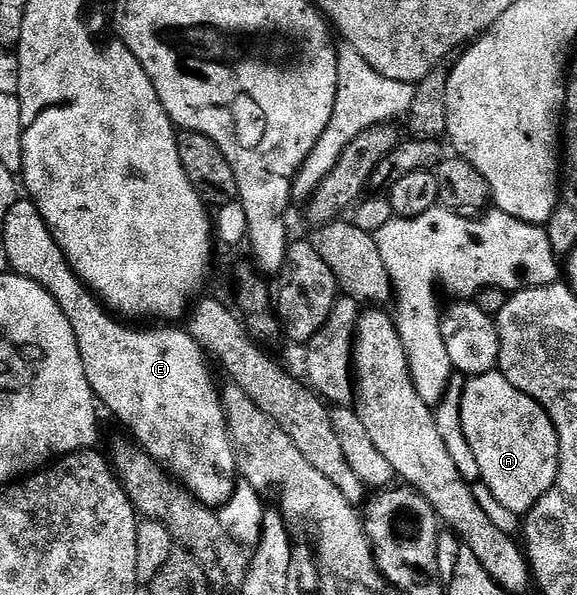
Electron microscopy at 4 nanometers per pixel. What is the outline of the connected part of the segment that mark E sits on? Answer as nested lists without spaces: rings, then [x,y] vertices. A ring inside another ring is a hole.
[[[106,309],[101,314],[91,314],[91,310],[71,310],[71,314],[75,314],[72,328],[81,352],[85,376],[96,399],[102,405],[104,402],[127,425],[126,433],[146,450],[150,458],[170,471],[192,498],[212,508],[227,503],[237,485],[235,454],[220,404],[220,391],[217,382],[215,386],[211,379],[211,370],[207,367],[209,358],[203,347],[183,328],[138,330],[135,327],[138,325],[116,320]]]

